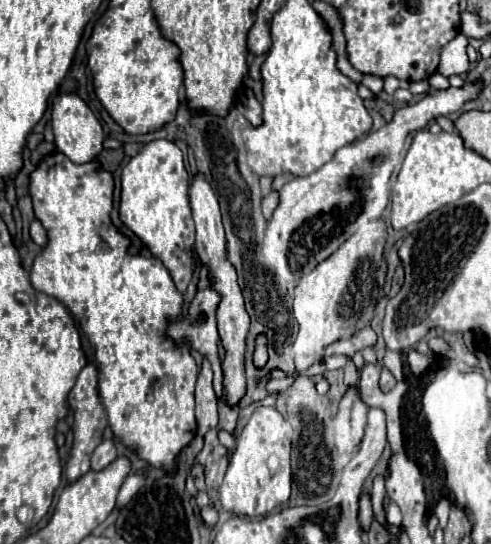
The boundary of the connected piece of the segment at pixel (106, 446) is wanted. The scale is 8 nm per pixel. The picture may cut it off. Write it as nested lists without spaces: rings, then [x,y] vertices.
[[[102,441],[94,453],[92,453],[92,469],[102,471],[116,459],[116,447],[114,441]]]

